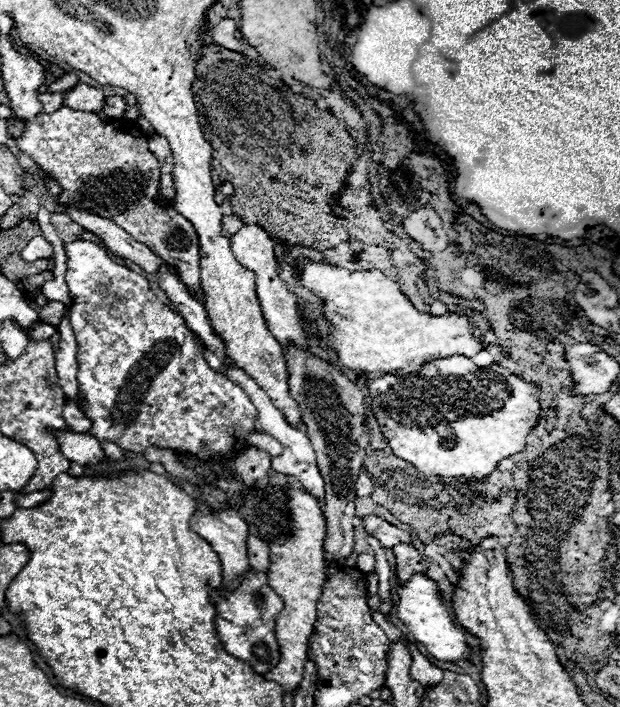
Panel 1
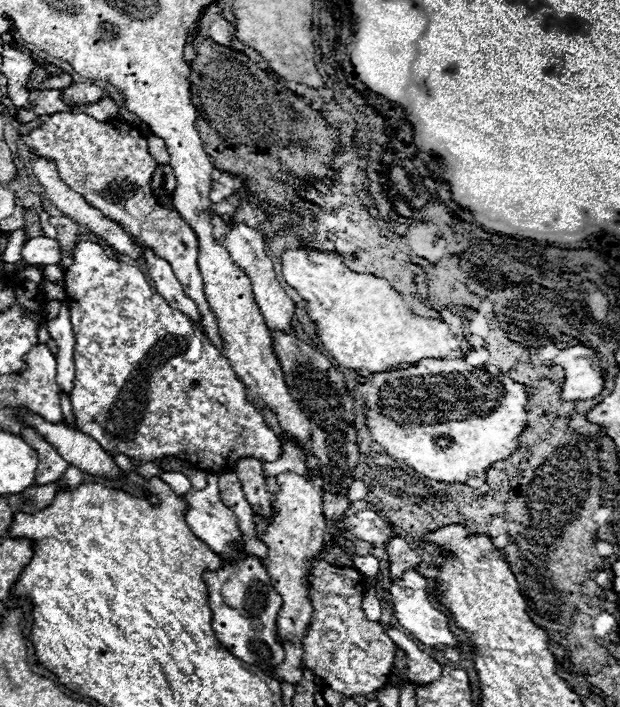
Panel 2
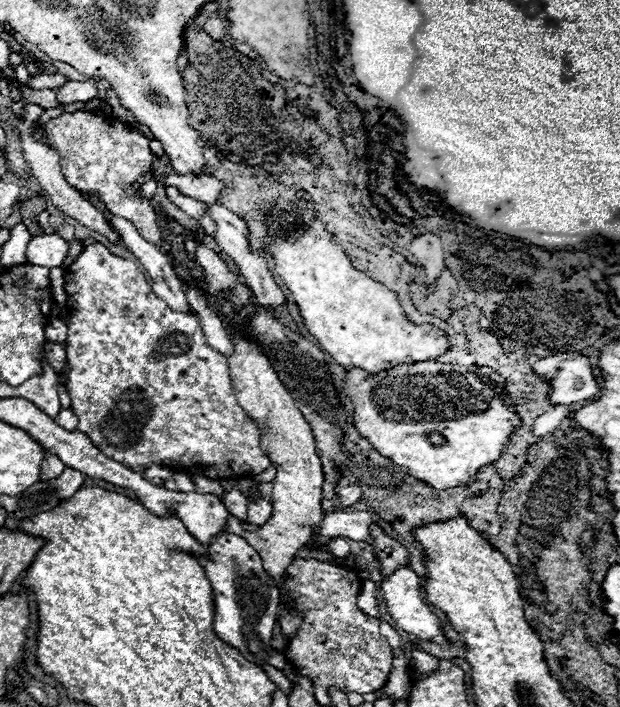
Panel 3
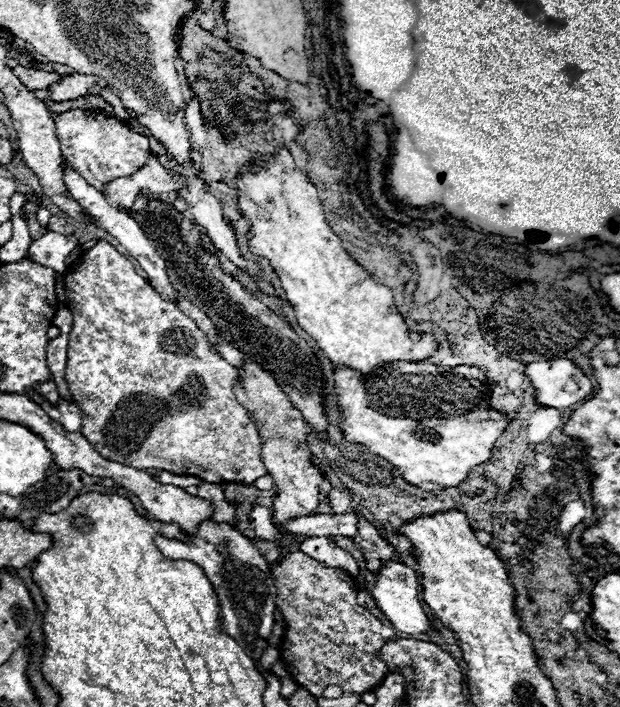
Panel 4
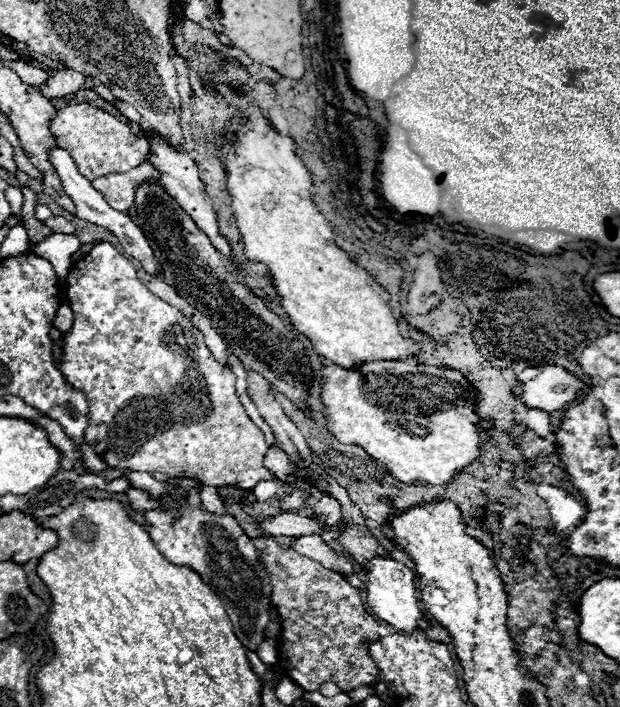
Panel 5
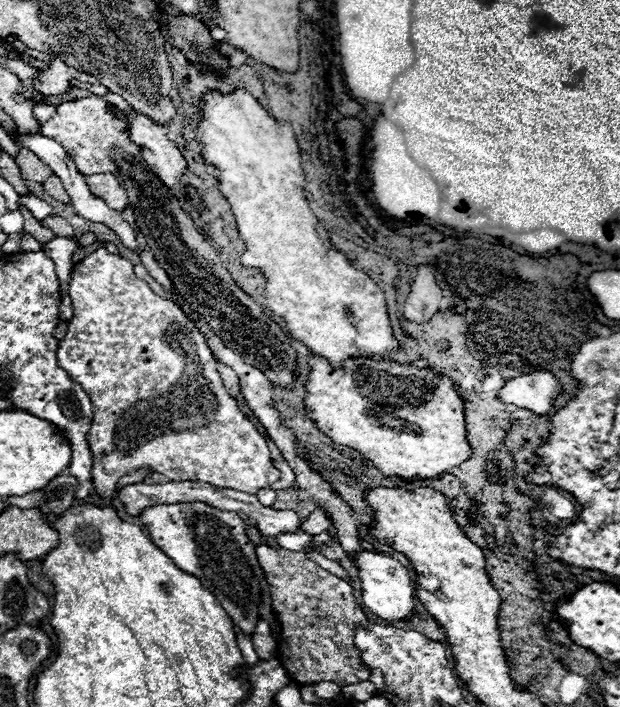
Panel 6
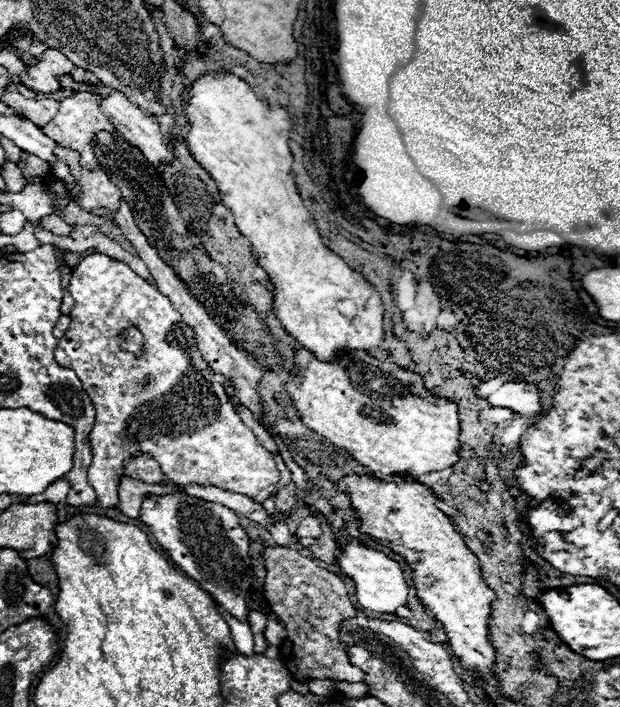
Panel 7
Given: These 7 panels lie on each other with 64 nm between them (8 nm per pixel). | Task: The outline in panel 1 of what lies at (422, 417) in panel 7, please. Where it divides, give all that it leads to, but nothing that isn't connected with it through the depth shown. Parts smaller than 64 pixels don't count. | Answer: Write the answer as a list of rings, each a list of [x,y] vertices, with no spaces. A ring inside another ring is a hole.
[[[452,356],[452,358],[444,358],[444,360],[432,360],[428,364],[424,364],[424,368],[420,372],[412,372],[412,374],[384,374],[384,376],[378,376],[378,378],[372,378],[372,380],[366,380],[366,388],[370,392],[370,398],[372,398],[372,404],[370,404],[370,410],[380,426],[380,432],[386,434],[386,442],[390,444],[394,456],[410,462],[414,468],[418,468],[420,472],[428,474],[428,476],[442,476],[442,478],[466,478],[468,482],[480,482],[484,480],[500,460],[516,454],[516,452],[522,452],[524,446],[526,446],[526,436],[528,432],[536,426],[538,422],[538,410],[540,410],[540,404],[538,404],[538,386],[536,384],[530,384],[530,382],[524,382],[520,378],[516,378],[514,374],[510,374],[506,368],[498,366],[498,364],[490,364],[490,366],[476,366],[472,364],[468,358],[464,356]]]

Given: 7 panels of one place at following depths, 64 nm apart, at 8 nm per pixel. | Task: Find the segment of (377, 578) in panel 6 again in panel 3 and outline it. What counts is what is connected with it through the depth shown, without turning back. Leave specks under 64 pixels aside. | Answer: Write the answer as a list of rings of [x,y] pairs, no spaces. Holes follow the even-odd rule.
[[[402,566],[402,568],[396,568],[390,576],[386,576],[382,580],[382,584],[380,584],[380,594],[382,594],[382,600],[386,602],[388,614],[392,616],[396,626],[402,628],[404,632],[414,634],[414,636],[424,638],[424,640],[430,640],[430,638],[442,634],[438,616],[434,612],[430,612],[430,608],[428,608],[428,604],[424,600],[422,580],[420,580],[420,576],[412,568]]]

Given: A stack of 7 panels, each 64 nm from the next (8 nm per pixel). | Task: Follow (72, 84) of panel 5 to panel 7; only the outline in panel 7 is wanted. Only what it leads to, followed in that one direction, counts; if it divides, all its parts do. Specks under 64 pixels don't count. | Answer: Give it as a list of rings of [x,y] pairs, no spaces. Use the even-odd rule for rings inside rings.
[[[48,48],[42,56],[38,56],[38,62],[34,66],[28,66],[26,72],[22,72],[20,80],[34,92],[48,94],[60,90],[58,76],[70,74],[72,68],[74,66],[58,50]]]

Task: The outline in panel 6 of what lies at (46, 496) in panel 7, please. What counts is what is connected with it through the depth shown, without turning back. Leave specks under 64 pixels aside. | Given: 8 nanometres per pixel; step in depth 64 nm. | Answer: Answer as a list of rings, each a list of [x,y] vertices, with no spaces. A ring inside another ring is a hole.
[[[60,474],[40,492],[32,492],[28,496],[10,496],[8,504],[18,508],[40,508],[48,516],[60,516],[74,504],[76,488],[78,488],[76,478]]]

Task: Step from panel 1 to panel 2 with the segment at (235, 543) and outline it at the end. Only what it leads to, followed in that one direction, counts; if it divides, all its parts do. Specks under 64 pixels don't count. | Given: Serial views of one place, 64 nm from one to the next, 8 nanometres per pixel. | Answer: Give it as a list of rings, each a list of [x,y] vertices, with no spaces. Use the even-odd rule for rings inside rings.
[[[207,473],[208,486],[202,492],[188,492],[186,496],[182,496],[186,500],[186,524],[188,528],[194,532],[194,536],[198,536],[204,544],[210,546],[210,550],[214,550],[220,558],[232,558],[232,548],[230,542],[240,540],[240,528],[238,528],[238,520],[234,516],[234,512],[230,508],[226,508],[220,500],[220,492],[218,492],[218,478],[220,474]]]

